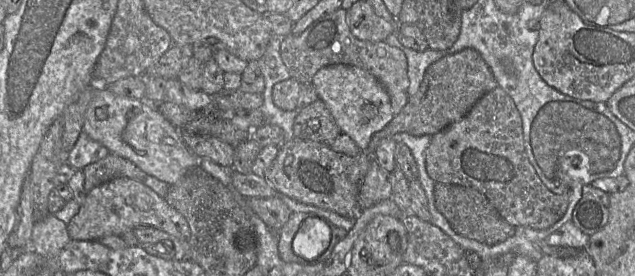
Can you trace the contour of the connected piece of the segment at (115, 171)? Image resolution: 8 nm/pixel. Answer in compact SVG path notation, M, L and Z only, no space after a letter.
M109 153L105 158L87 165L82 171L84 173L85 193L116 178L126 177L144 183L147 176L133 162L113 153Z

